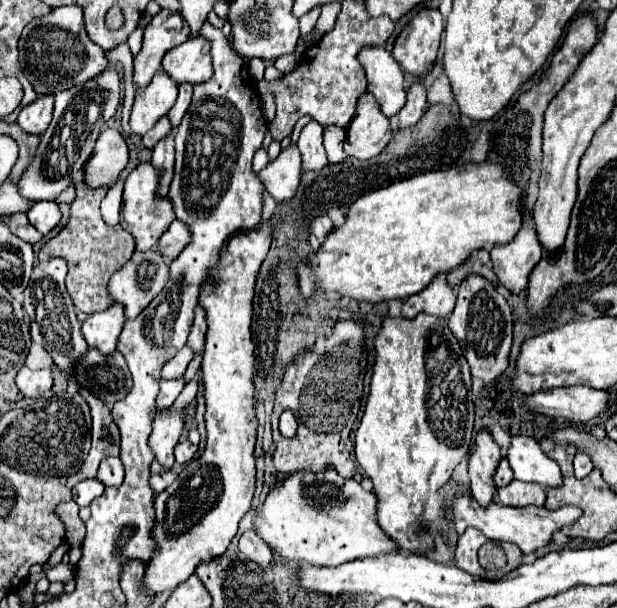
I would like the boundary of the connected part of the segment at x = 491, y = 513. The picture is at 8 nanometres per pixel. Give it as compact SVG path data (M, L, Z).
M458 496L454 500L452 510L454 510L454 524L456 524L458 534L464 534L464 530L468 526L474 526L490 540L516 544L522 550L522 554L532 554L538 548L544 548L546 544L552 542L552 534L556 530L560 530L564 526L572 526L582 516L582 508L578 508L578 506L562 506L552 512L546 508L534 508L534 506L510 508L510 506L492 502L490 508L484 510L484 508L478 508L478 502L474 502L472 496Z

